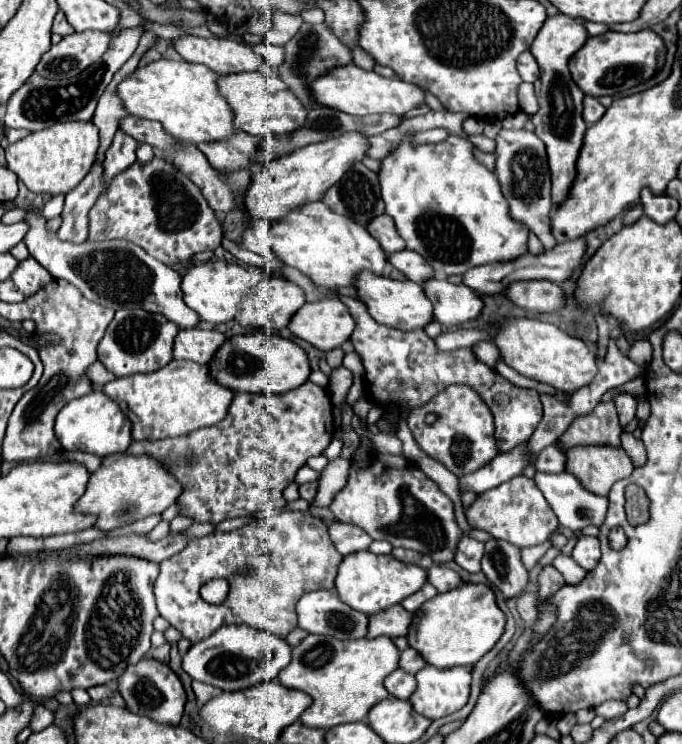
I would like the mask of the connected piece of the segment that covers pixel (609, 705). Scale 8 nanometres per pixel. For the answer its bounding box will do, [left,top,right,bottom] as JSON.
[594,701,628,719]

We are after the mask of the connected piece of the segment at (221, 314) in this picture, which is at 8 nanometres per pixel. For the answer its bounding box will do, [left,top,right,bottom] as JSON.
[182,261,252,323]

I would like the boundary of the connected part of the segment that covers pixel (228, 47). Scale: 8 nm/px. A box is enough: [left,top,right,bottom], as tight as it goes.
[174,37,260,75]

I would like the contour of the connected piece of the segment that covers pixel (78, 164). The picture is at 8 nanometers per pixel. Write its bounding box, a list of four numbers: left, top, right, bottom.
[6,123,98,195]

